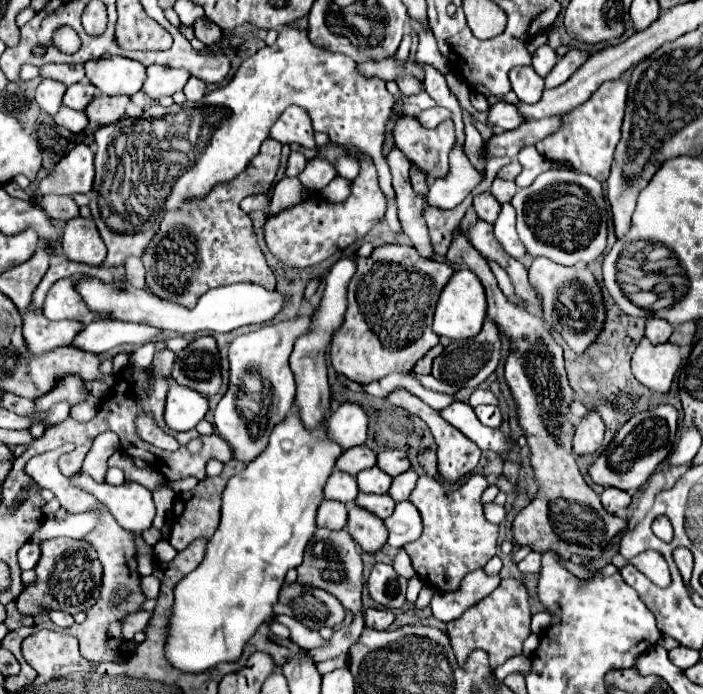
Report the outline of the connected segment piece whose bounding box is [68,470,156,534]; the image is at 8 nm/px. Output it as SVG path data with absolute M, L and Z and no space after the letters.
M82 470L68 480L70 484L76 484L78 488L94 494L108 508L108 512L112 512L112 516L124 530L140 534L152 526L156 506L152 500L152 492L142 484L124 482L122 486L108 486L96 482Z

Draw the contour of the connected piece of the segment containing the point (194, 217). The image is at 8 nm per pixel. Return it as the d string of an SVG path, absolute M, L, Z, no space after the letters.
M268 138L258 156L236 180L232 180L232 184L220 184L204 200L190 202L182 210L164 214L160 230L142 258L146 284L152 294L182 306L194 306L210 288L228 284L252 282L274 290L274 274L256 242L252 220L240 210L240 202L252 194L264 194L274 186L280 152L282 144Z

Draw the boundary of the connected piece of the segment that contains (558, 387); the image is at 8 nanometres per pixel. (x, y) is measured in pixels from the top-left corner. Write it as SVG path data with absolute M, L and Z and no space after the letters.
M454 230L446 258L448 262L460 266L464 264L480 278L486 288L488 316L492 318L492 322L496 322L500 334L508 336L510 340L510 350L504 364L504 378L516 402L518 422L528 440L530 464L534 470L534 480L538 484L534 500L514 518L514 542L518 546L532 546L536 552L554 550L564 558L570 558L572 554L598 558L604 546L626 528L628 520L604 510L604 506L600 504L600 496L584 482L576 466L576 458L572 454L574 426L566 418L570 404L574 402L574 392L564 370L562 346L554 340L542 318L532 316L528 310L512 304L502 294L488 262L468 242L468 238L460 234L460 230Z

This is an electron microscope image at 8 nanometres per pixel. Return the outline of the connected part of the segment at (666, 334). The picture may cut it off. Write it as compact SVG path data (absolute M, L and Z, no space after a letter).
M650 318L646 322L646 338L652 342L652 344L664 344L668 342L672 334L672 326L666 322L666 320L658 320L658 318Z

